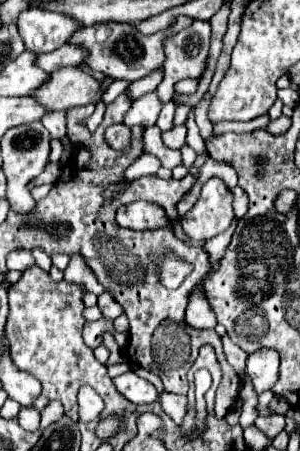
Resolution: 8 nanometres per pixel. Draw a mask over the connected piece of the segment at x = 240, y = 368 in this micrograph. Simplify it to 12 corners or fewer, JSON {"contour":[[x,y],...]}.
{"contour":[[227,335],[223,349],[229,365],[243,379],[247,353],[237,347]]}

